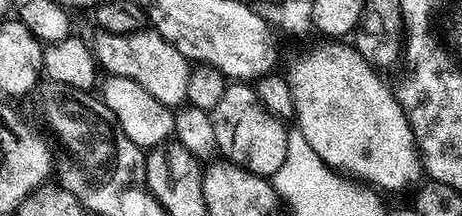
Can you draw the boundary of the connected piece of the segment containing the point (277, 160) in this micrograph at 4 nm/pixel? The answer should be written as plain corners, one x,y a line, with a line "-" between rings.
243,80
232,81
225,88
225,96
221,96
214,110
210,111
210,116
218,153
226,161
236,162
241,168
260,174
265,179
270,179
277,168
285,164
288,127
284,119
267,110
254,85

